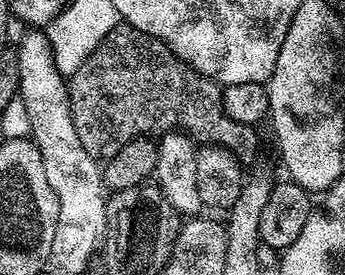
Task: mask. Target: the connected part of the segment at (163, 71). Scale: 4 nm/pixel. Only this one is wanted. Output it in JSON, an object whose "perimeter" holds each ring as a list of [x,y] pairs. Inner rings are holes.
{"perimeter":[[[127,24],[117,25],[115,30],[110,31],[104,39],[98,44],[98,48],[94,48],[94,52],[87,60],[78,68],[78,72],[74,72],[67,79],[68,103],[70,104],[70,116],[74,120],[74,128],[78,128],[78,138],[82,140],[82,148],[86,148],[86,152],[90,152],[90,156],[97,160],[112,159],[116,153],[126,144],[130,144],[136,138],[145,136],[157,136],[163,130],[172,130],[171,132],[180,131],[188,136],[192,142],[196,144],[207,144],[210,146],[221,146],[223,150],[229,150],[231,154],[236,155],[241,163],[247,164],[252,157],[260,150],[260,138],[256,135],[258,132],[256,126],[247,126],[246,124],[238,124],[234,120],[230,120],[230,116],[226,116],[226,112],[222,108],[222,90],[215,82],[211,82],[206,76],[199,74],[194,68],[190,68],[190,64],[186,64],[176,53],[173,52],[166,44],[162,44],[162,40],[158,40],[154,36],[150,36],[146,32],[138,32],[135,28]]]}

